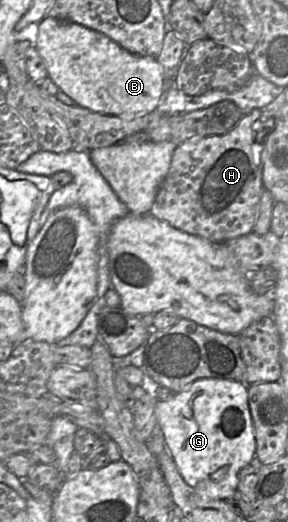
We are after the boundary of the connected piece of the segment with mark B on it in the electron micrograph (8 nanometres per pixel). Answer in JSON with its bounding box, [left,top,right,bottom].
[35,16,167,116]

